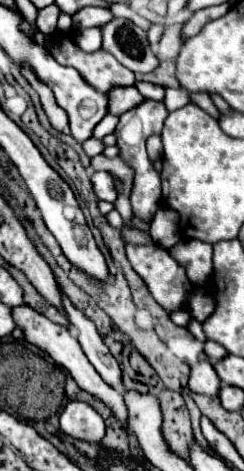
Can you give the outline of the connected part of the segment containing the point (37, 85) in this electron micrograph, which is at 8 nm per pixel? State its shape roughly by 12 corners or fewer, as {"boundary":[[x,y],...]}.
{"boundary":[[21,67],[23,77],[39,93],[43,111],[51,127],[67,131],[69,117],[57,105],[51,89],[37,81],[29,69]]}

